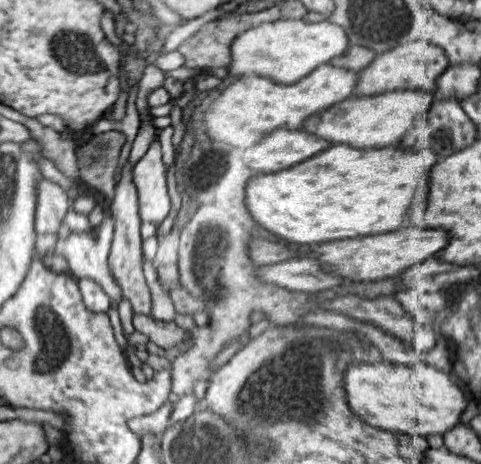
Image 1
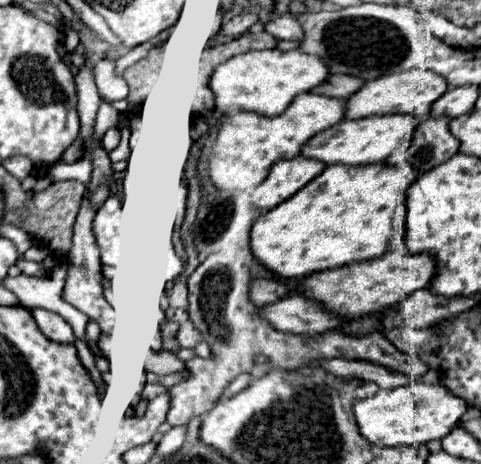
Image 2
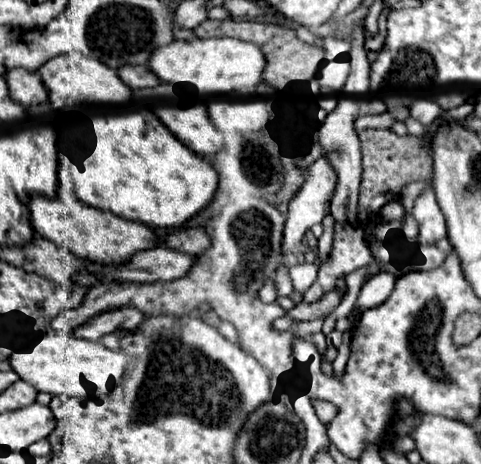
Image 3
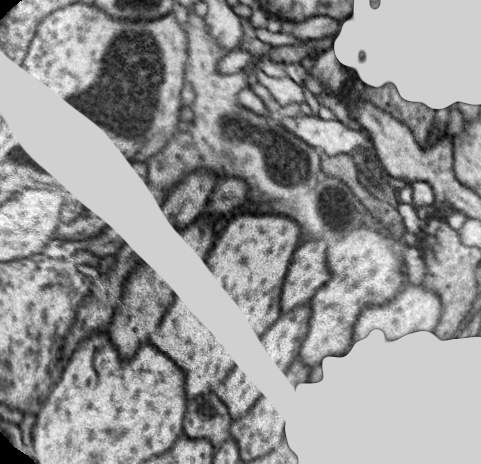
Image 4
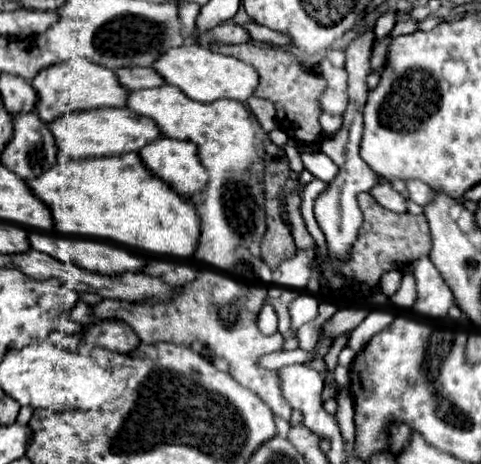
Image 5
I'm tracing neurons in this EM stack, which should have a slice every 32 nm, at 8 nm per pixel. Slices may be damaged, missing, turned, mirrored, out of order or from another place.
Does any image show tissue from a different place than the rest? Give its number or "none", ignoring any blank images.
none

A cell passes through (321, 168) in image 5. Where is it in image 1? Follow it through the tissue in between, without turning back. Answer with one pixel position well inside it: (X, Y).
(158, 98)

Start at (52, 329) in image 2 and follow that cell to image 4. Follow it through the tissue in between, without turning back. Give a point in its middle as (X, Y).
(316, 28)

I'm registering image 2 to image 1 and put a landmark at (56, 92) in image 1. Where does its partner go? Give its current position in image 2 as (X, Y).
(18, 127)

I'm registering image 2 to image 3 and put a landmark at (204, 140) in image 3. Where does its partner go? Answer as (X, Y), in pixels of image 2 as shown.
(271, 195)

